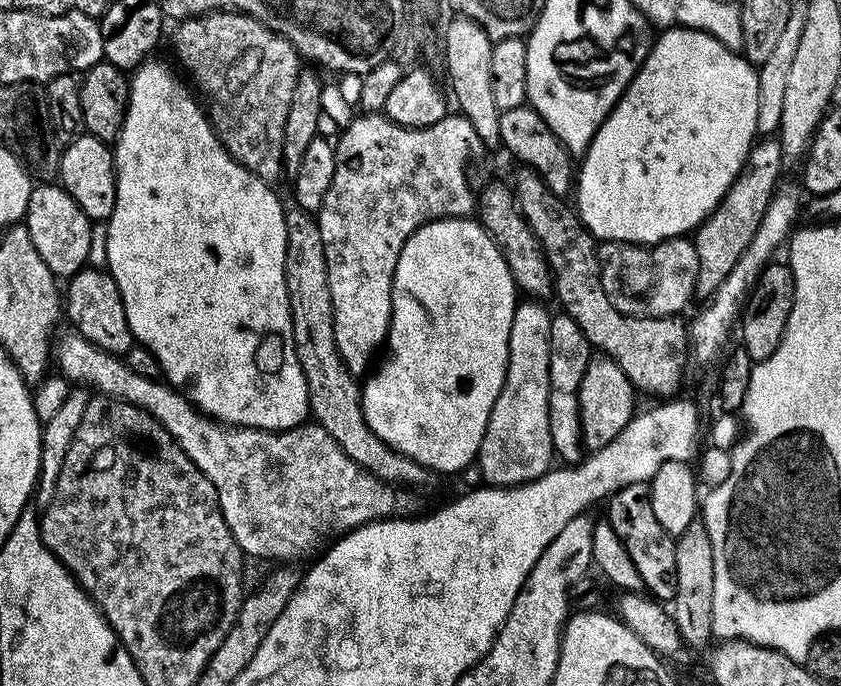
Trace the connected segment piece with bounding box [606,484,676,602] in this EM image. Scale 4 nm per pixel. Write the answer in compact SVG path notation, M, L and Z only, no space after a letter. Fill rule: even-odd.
M631 484L620 488L607 497L607 504L607 522L614 534L618 534L622 546L626 546L626 554L630 554L630 562L634 562L634 567L638 569L645 589L661 602L672 602L675 598L676 540L658 523L654 506L650 506L648 484Z

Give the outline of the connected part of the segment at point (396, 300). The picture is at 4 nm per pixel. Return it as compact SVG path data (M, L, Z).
M472 218L459 220L432 220L412 235L402 246L402 254L398 258L398 266L394 270L392 283L392 321L388 327L386 352L388 357L380 364L380 369L363 381L360 389L361 410L365 422L394 450L414 458L423 468L433 473L456 472L463 473L464 467L473 463L479 457L482 438L486 434L486 422L490 422L490 410L494 410L494 402L498 402L498 394L504 385L508 369L508 347L510 346L510 326L514 322L514 310L518 303L518 289L512 280L510 270L498 250L498 246L484 229L483 224Z

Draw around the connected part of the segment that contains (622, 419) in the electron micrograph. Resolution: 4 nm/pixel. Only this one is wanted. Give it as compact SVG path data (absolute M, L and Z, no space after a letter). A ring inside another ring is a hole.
M603 354L593 355L592 361L586 366L586 374L582 374L582 386L578 386L578 406L582 422L582 441L589 453L598 451L602 446L610 446L622 430L632 421L638 411L636 405L638 390L626 378L626 370L618 366L616 360Z

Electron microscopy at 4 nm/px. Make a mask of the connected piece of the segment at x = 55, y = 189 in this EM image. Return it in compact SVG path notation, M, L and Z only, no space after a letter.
M40 182L33 187L28 199L26 223L30 230L30 242L34 242L34 250L42 254L42 262L50 266L52 273L58 278L71 278L88 264L90 254L90 238L93 221L70 198L66 189L56 182Z

